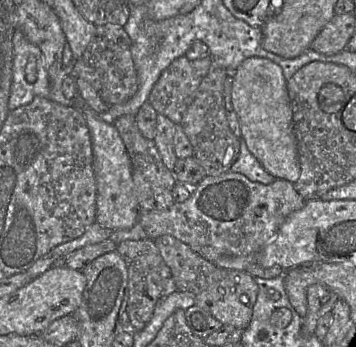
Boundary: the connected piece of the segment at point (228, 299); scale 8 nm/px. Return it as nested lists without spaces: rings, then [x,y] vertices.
[[[219,269],[212,284],[194,296],[195,304],[208,311],[222,325],[245,330],[252,317],[258,285],[246,271]]]

